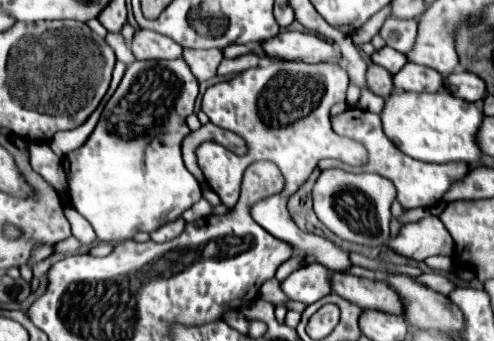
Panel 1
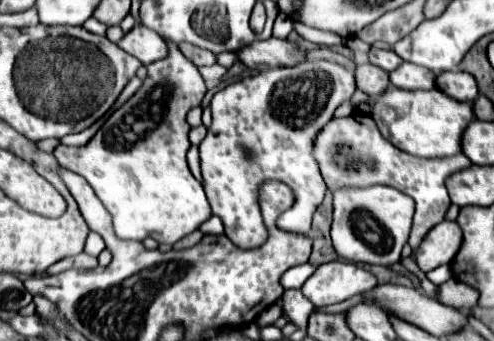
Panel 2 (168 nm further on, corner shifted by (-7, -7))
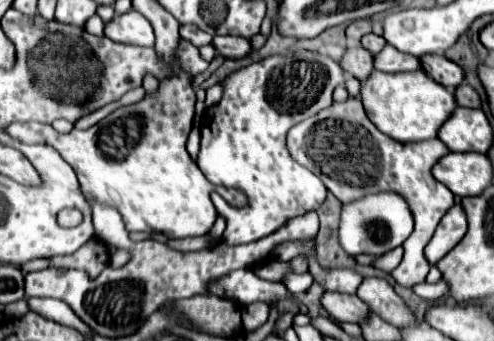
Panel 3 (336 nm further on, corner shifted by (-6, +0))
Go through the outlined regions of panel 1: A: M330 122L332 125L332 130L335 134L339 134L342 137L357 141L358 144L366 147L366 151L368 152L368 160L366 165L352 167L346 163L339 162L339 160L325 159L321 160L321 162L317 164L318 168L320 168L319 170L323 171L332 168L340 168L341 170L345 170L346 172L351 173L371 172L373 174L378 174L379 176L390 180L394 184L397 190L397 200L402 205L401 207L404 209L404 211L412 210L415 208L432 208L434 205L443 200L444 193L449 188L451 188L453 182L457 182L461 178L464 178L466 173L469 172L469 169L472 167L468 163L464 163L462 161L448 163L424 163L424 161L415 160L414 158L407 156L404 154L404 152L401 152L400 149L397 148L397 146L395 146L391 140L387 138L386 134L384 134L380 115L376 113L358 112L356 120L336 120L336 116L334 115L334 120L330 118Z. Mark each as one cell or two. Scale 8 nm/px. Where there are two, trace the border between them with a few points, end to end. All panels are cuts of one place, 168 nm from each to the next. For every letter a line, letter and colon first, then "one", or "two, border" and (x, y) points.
A: one

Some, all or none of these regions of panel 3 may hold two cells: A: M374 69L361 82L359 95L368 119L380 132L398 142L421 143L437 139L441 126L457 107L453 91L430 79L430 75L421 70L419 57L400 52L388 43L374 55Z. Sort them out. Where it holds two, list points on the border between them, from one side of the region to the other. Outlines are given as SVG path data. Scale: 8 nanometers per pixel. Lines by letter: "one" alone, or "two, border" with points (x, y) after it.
A: two, border (375, 70), (378, 69), (386, 72), (420, 70)

